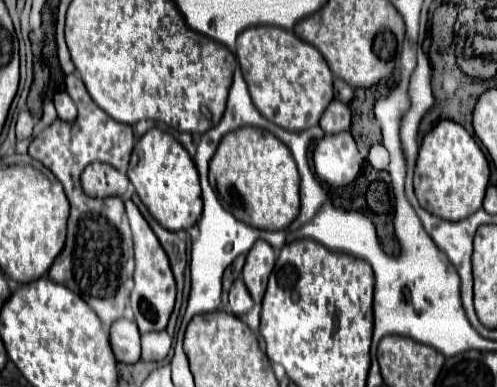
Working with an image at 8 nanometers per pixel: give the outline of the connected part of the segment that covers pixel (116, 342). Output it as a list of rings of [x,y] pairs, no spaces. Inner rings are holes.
[[[125,318],[117,320],[109,330],[109,344],[119,362],[137,362],[141,356],[141,336],[137,324]]]

